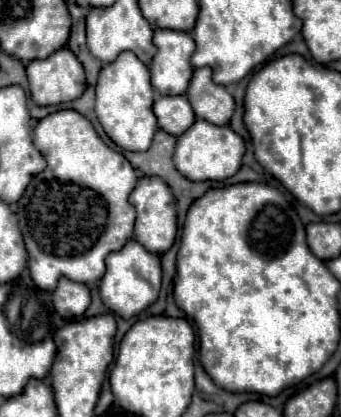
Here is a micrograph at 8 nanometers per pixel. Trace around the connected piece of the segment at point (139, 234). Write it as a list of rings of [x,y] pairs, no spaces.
[[[141,177],[133,193],[129,195],[129,203],[137,209],[137,221],[135,221],[135,239],[147,247],[151,253],[165,253],[177,235],[177,215],[175,215],[175,197],[167,183],[159,177]]]

